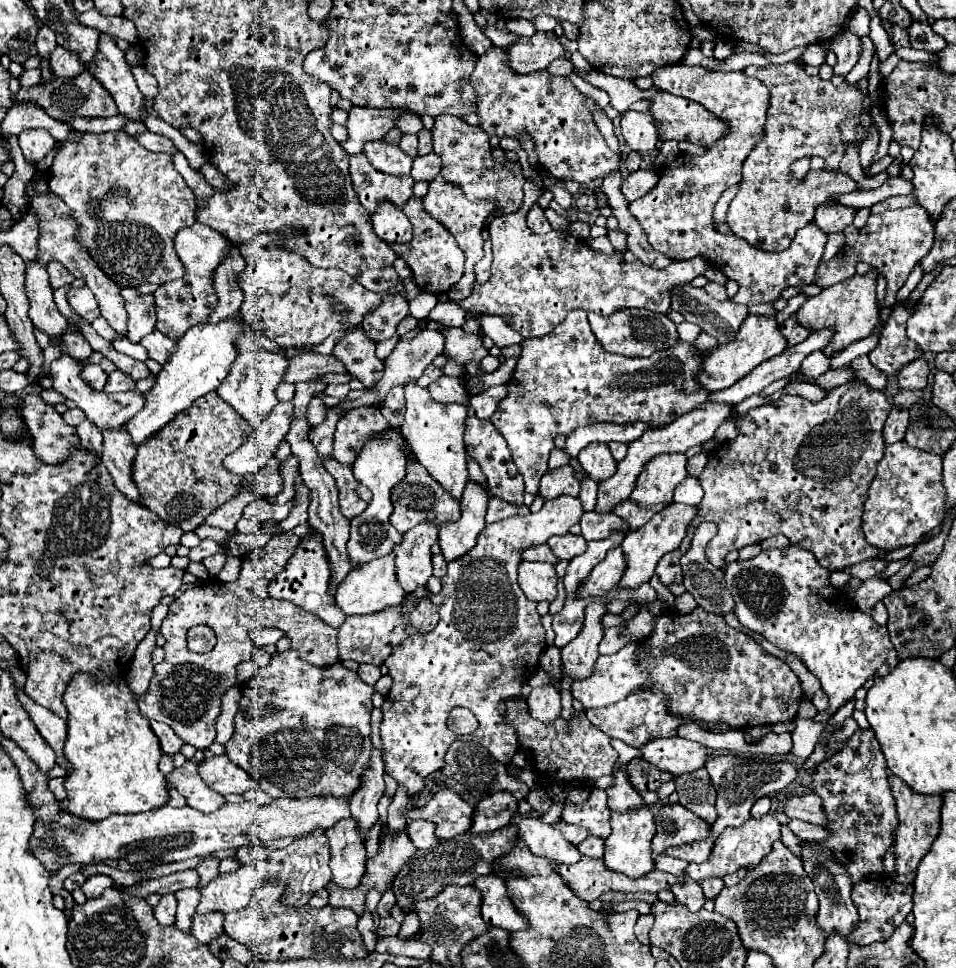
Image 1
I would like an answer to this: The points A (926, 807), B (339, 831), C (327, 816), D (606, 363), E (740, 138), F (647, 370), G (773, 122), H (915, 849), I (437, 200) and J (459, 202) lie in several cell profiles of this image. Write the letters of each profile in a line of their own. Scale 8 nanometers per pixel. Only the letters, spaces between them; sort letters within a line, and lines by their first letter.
A H
B
C
D F
E
G
I J

